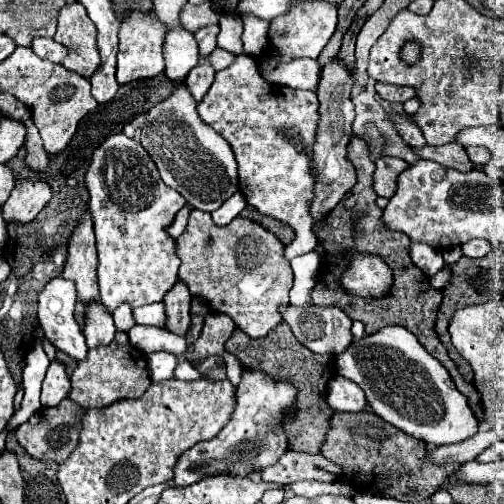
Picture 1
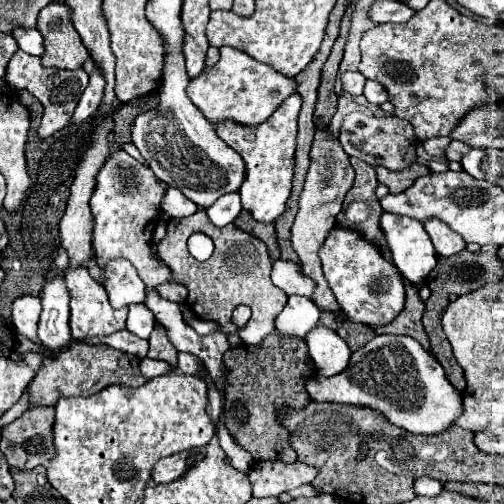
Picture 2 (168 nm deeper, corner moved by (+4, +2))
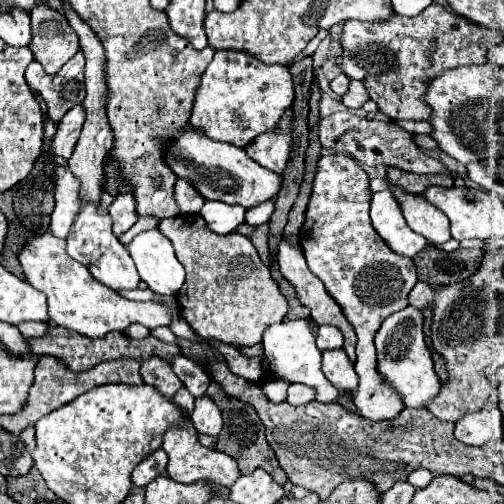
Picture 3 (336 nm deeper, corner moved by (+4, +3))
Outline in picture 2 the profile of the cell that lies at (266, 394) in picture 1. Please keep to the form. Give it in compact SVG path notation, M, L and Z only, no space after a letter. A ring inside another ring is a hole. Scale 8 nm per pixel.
M182 451L158 461L156 469L152 471L152 481L164 485L180 479L192 465L192 451Z

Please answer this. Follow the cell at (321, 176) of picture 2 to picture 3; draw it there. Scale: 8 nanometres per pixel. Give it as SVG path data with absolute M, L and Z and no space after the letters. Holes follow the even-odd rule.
M282 240L276 258L278 258L278 264L280 264L280 272L282 272L282 276L294 286L300 304L304 304L304 306L308 306L308 308L312 310L312 314L310 314L312 320L318 322L320 326L322 326L322 324L336 326L336 328L344 334L344 350L346 350L350 362L354 362L354 360L356 360L356 356L354 356L354 348L356 348L356 332L354 332L352 324L346 320L346 316L342 314L340 306L332 300L332 296L328 296L324 284L320 284L320 280L316 280L316 276L312 276L310 268L306 266L306 260L304 260L304 254L302 254L302 248L300 248L300 246L292 248L292 244L288 244L288 240Z

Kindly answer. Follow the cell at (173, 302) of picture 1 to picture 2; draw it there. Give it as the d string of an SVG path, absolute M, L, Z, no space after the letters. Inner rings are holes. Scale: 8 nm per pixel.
M156 321L156 327L154 327L154 331L152 331L148 341L150 341L150 351L148 351L150 359L162 359L162 361L168 361L170 365L176 365L178 349L172 345L164 325L160 325Z

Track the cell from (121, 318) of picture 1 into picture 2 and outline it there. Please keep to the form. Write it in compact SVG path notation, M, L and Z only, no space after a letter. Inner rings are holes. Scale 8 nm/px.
M110 261L108 263L104 289L114 309L129 306L130 303L144 304L146 297L146 287L140 281L136 269L128 265L128 261Z

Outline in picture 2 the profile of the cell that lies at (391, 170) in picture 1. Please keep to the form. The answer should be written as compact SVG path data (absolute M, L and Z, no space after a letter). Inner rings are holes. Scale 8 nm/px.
M412 163L410 167L402 169L402 171L390 171L384 167L376 167L376 175L378 175L378 183L386 185L390 189L390 193L402 193L404 189L408 189L408 185L412 185L412 181L424 173L430 173L424 165L420 163Z

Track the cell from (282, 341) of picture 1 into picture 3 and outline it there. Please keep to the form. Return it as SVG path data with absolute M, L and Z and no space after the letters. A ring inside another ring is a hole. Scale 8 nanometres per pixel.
M216 382L210 384L208 388L208 396L214 400L214 404L220 408L222 412L222 418L224 418L224 428L218 436L218 442L216 442L216 450L232 456L236 462L238 462L238 468L240 468L240 474L250 474L254 470L266 470L274 482L278 484L284 484L288 478L284 476L284 470L280 470L280 464L276 460L276 456L272 456L272 448L268 446L266 438L264 438L264 426L260 422L260 418L256 416L256 412L252 410L250 404L244 404L244 402L234 402L230 400L228 396L224 396L224 390L220 386L216 386Z

